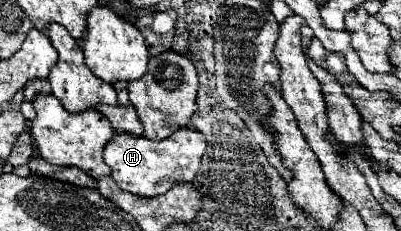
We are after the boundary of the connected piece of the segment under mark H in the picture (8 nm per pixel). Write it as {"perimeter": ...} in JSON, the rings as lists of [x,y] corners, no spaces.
{"perimeter":[[[178,127],[168,139],[148,139],[128,133],[116,133],[110,143],[104,147],[104,163],[112,169],[114,181],[134,195],[162,195],[168,191],[168,187],[180,183],[180,181],[192,181],[200,159],[206,151],[206,137],[200,131],[194,131],[190,127]]]}

